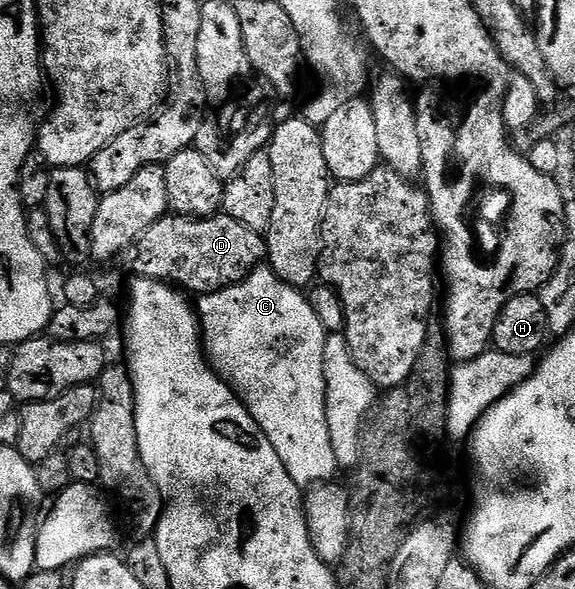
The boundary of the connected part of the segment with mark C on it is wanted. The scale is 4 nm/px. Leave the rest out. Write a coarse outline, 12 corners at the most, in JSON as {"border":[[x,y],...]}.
{"border":[[271,267],[198,301],[211,364],[301,487],[338,472],[328,330]]}

